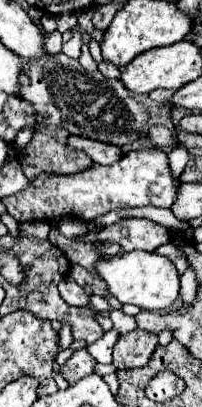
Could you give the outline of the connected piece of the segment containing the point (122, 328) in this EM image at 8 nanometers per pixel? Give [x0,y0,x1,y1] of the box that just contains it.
[109,310,137,336]

